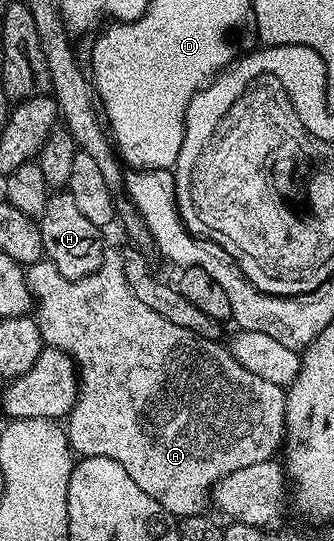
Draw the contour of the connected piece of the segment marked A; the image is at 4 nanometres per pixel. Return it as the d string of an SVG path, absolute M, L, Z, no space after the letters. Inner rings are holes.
M106 250L101 257L101 264L95 273L82 279L68 279L55 269L55 265L48 261L38 261L28 268L27 278L29 289L35 300L35 318L37 328L41 334L41 342L46 347L57 347L61 351L68 351L79 376L79 390L73 406L68 408L69 427L67 438L69 446L78 456L111 457L111 461L119 461L123 469L127 469L127 477L147 493L147 497L155 497L159 505L168 511L170 516L184 517L186 515L200 515L206 510L211 499L211 492L223 477L235 473L235 469L247 469L247 465L259 465L263 461L273 459L278 454L285 436L285 396L286 388L271 385L271 381L263 381L263 377L255 377L255 373L243 369L239 361L235 361L226 346L216 339L204 339L191 329L183 329L183 325L174 325L167 321L167 317L159 317L131 293L131 285L127 285L127 277L123 273L122 252Z

